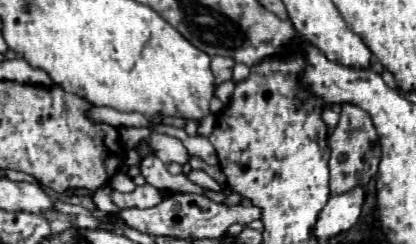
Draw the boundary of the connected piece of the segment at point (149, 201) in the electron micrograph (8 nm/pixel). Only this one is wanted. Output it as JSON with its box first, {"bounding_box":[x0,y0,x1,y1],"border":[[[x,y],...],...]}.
{"bounding_box":[112,185,164,209],"border":[[[144,185],[144,187],[136,187],[136,191],[132,193],[120,193],[120,191],[112,191],[112,203],[116,203],[120,209],[128,209],[128,207],[138,207],[138,209],[146,209],[146,207],[154,207],[164,199],[164,191],[158,191],[152,185]]]}

